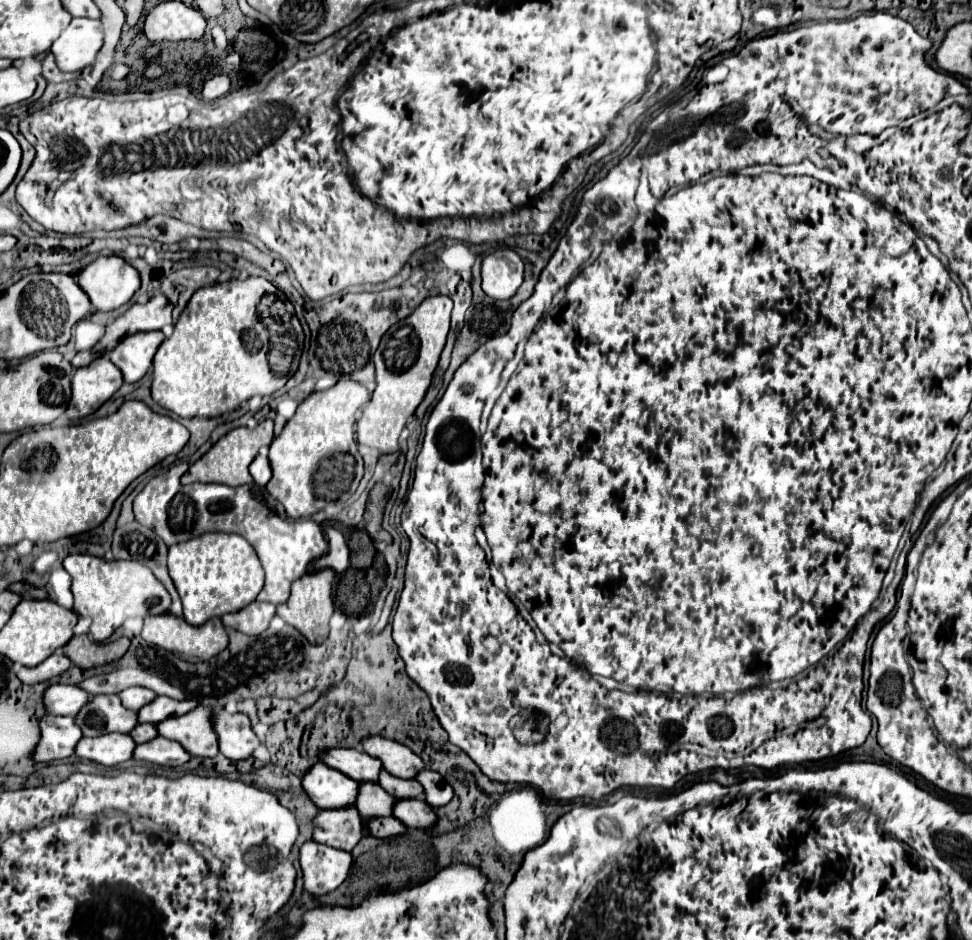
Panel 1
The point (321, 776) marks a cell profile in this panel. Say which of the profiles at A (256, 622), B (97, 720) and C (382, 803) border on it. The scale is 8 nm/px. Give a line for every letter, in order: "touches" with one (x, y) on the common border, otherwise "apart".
A: apart
B: apart
C: touches (357, 794)

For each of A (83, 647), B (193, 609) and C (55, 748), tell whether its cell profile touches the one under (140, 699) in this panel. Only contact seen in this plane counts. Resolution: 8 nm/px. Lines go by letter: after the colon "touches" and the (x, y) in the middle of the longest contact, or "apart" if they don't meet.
A: apart
B: apart
C: apart

